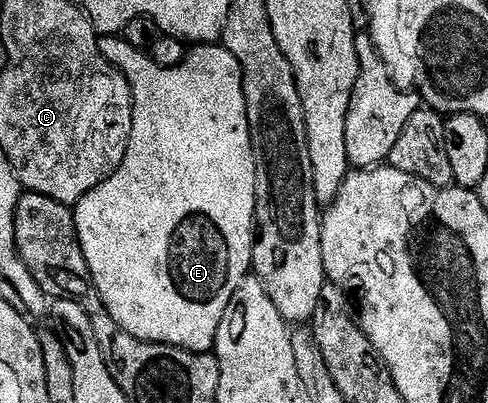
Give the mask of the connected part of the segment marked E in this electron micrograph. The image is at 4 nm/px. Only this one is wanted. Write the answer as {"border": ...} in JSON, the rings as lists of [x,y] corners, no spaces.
{"border":[[[120,35],[101,36],[97,41],[101,56],[125,75],[133,95],[133,129],[129,145],[125,147],[123,162],[99,186],[95,186],[73,208],[73,221],[77,237],[87,258],[89,276],[97,287],[99,298],[115,318],[115,322],[127,334],[151,344],[169,344],[172,348],[186,348],[189,352],[214,351],[219,322],[231,302],[233,287],[243,277],[250,275],[253,267],[253,242],[255,239],[255,154],[251,146],[251,130],[247,122],[247,102],[243,94],[237,59],[220,43],[198,44],[186,51],[185,59],[170,68],[161,68],[150,60],[144,51],[131,46]]]}

